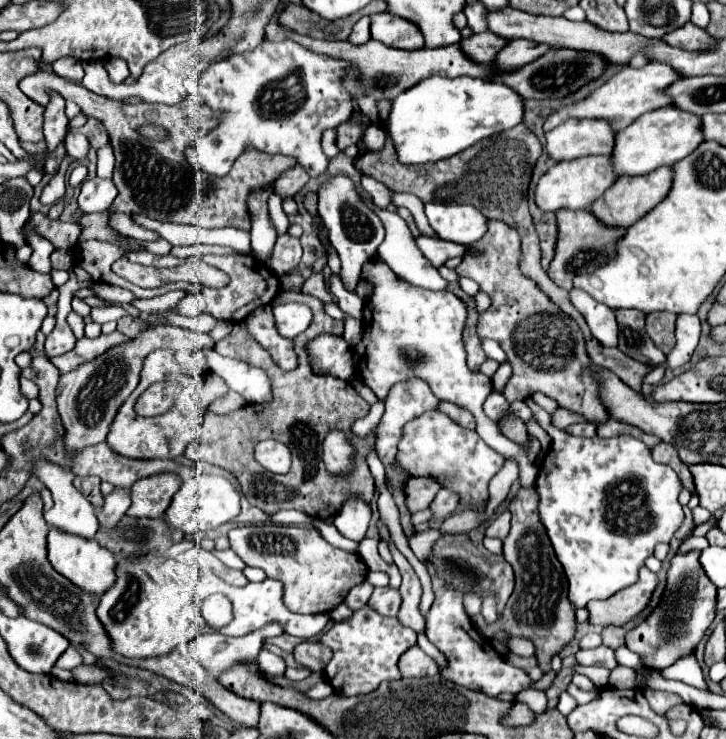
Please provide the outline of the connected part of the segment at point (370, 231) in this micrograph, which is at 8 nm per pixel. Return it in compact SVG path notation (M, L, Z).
M334 175L330 179L326 179L320 189L318 189L318 213L322 217L322 221L326 223L328 231L330 231L330 243L336 249L340 261L342 261L342 279L348 291L354 293L356 285L358 285L358 277L362 271L362 265L374 257L376 249L380 247L382 239L384 239L384 227L382 221L378 219L378 215L374 215L374 211L370 211L358 191L354 181L348 175Z

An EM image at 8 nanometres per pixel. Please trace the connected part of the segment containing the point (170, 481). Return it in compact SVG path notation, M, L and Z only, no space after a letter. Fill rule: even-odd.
M176 473L150 475L132 485L132 505L128 509L130 517L164 517L172 495L180 489L182 479Z

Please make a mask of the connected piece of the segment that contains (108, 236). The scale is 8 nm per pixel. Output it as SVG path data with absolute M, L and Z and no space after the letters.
M106 213L84 215L84 217L80 219L80 225L84 227L84 231L82 231L82 235L80 235L80 241L78 241L78 243L82 243L84 239L104 239L104 241L110 241L110 243L114 243L114 245L120 245L120 247L122 247L122 249L126 249L126 251L136 251L136 247L128 247L128 245L118 243L118 241L114 239L114 235L116 235L116 233L108 227Z

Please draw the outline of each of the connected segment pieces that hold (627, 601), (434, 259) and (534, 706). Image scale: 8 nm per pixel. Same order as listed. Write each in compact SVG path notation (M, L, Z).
M640 567L638 581L632 587L620 589L616 595L604 601L588 603L590 623L594 625L624 625L638 615L650 601L658 579L648 567Z
M418 237L416 245L422 249L424 257L428 257L428 261L432 265L444 265L446 259L450 257L466 257L466 255L476 256L478 253L473 250L474 247L468 245L460 245L460 243L452 243L440 237Z
M532 689L520 691L518 701L524 701L524 703L528 701L530 709L532 709L534 713L538 713L538 715L540 715L544 709L548 709L548 697L546 697L544 691L532 691Z

